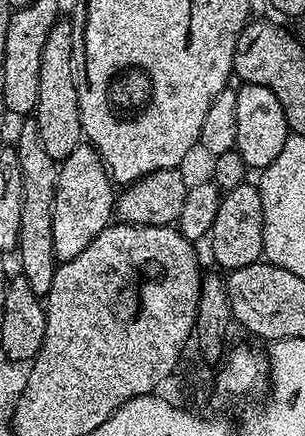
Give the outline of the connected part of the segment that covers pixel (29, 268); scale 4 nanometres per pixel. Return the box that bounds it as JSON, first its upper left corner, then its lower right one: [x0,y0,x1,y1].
[16,123,59,295]

